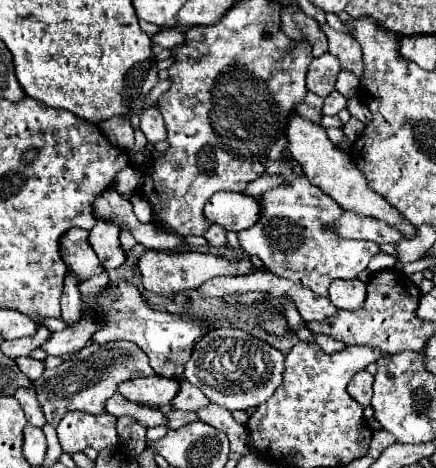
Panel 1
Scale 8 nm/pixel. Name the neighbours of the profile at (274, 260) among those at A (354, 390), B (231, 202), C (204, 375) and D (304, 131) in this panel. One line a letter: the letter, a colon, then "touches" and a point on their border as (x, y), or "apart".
A: apart
B: touches (259, 218)
C: apart
D: touches (322, 191)

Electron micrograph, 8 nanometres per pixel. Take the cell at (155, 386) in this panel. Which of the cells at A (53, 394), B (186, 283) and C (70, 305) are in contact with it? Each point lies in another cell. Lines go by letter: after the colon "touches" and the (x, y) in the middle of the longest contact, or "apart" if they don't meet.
A: touches (134, 379)
B: apart
C: apart

